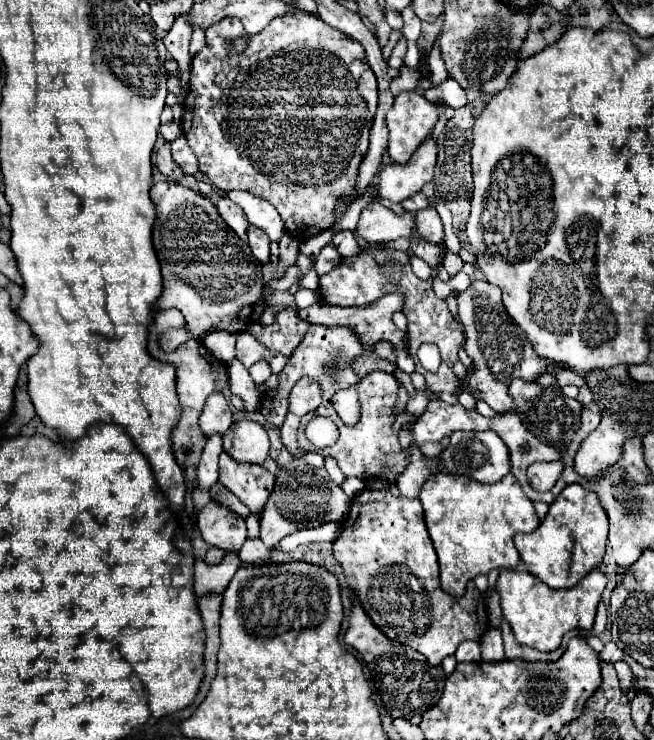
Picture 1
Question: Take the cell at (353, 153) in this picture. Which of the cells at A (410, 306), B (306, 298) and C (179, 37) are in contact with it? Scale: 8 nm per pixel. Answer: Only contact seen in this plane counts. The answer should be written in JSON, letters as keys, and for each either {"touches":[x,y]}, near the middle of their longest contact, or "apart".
{"A":"apart","B":"apart","C":{"touches":[190,73]}}

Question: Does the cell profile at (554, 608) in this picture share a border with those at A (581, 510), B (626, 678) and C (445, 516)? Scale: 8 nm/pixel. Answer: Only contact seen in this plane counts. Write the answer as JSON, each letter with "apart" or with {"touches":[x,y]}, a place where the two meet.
{"A":{"touches":[556,588]},"B":"apart","C":{"touches":[510,569]}}

